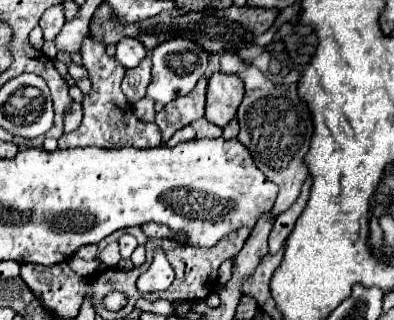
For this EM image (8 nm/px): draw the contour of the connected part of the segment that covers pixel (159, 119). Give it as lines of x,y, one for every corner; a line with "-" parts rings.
200,78
200,82
190,94
180,96
170,104
166,104
156,114
156,124
162,132
162,144
166,144
174,136
174,132
178,132
180,128
202,118
204,102
206,102
206,78

